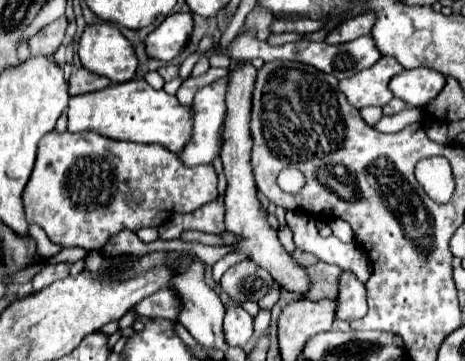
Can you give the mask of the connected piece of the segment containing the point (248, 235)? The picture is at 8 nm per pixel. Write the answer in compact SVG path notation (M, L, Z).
M244 62L236 70L232 70L228 80L228 94L226 94L226 120L224 120L224 146L222 146L222 164L224 174L228 180L224 206L226 206L226 230L240 240L234 244L238 254L244 254L264 270L272 274L272 278L286 290L298 292L304 296L304 268L298 266L282 248L276 230L268 224L266 210L258 200L258 190L252 174L250 164L250 150L252 150L252 136L250 136L250 108L252 108L252 90L256 82L256 68L250 62Z

